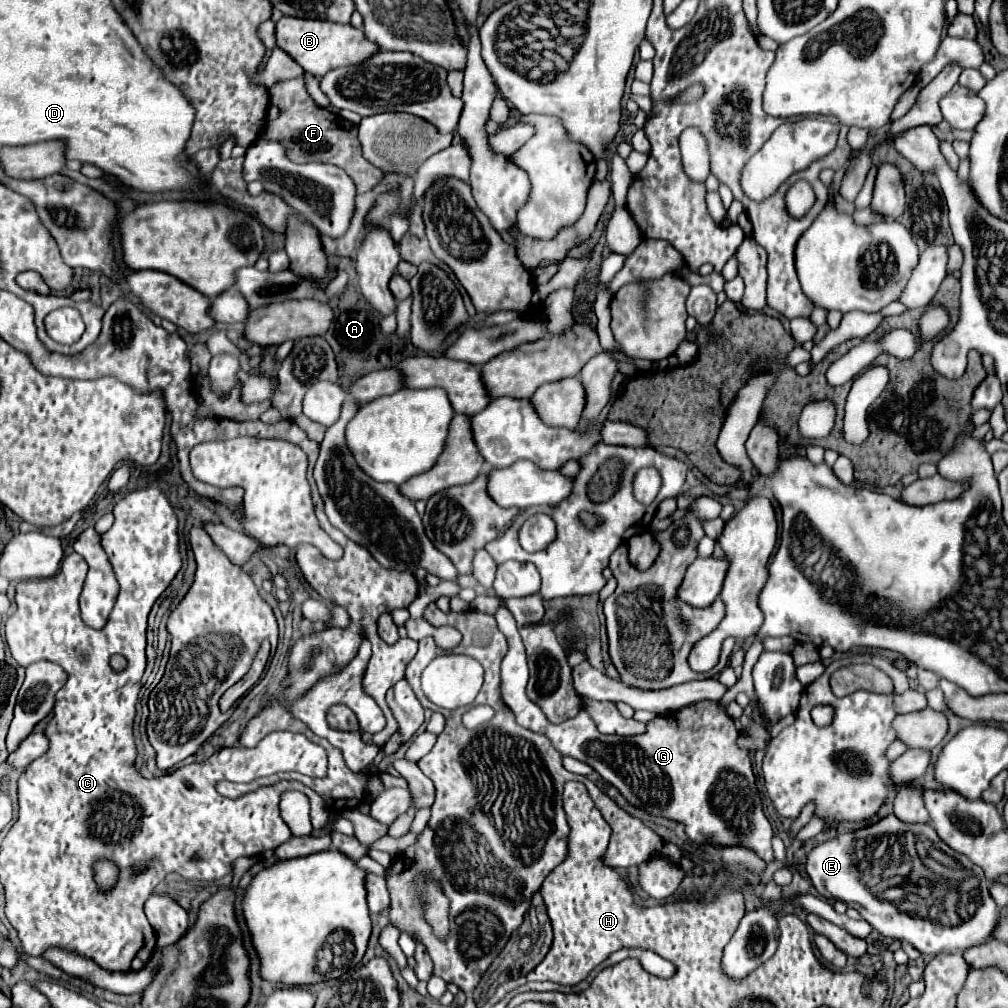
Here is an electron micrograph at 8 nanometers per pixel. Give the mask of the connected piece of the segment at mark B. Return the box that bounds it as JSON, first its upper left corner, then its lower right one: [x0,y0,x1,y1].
[276,16,380,76]

